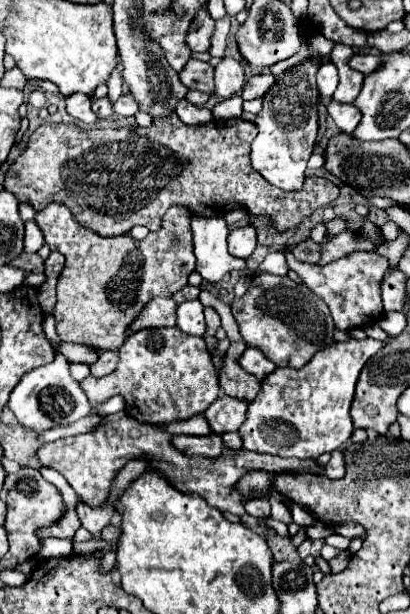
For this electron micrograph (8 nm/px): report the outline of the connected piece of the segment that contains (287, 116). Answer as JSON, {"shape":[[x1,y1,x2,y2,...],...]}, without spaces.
{"shape":[[310,57,296,71,286,71,262,97,264,107,256,117,258,135,252,141,252,167,272,185,284,191,298,191,306,179,306,163,312,155,318,131,318,89,316,71,320,61]]}

